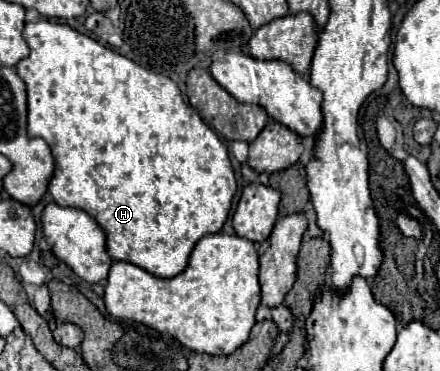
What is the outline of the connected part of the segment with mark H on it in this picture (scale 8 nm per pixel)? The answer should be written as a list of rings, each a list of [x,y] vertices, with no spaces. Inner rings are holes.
[[[48,20],[26,22],[24,40],[30,48],[30,56],[16,64],[16,72],[24,80],[26,90],[28,90],[28,136],[44,138],[48,142],[48,146],[52,148],[52,154],[56,158],[56,170],[54,170],[54,176],[52,176],[50,186],[48,186],[48,192],[52,194],[54,202],[60,206],[78,208],[78,210],[84,210],[86,214],[90,214],[106,232],[108,254],[114,260],[136,264],[158,278],[178,276],[188,266],[188,260],[190,260],[190,254],[192,254],[196,242],[200,238],[204,238],[206,234],[218,234],[222,230],[228,214],[230,214],[232,198],[234,198],[238,186],[236,186],[234,168],[232,168],[230,158],[228,158],[228,148],[216,136],[216,132],[208,124],[204,124],[204,120],[198,116],[198,112],[182,100],[180,88],[168,76],[150,72],[150,70],[134,64],[132,60],[124,58],[122,54],[104,48],[102,44],[92,40],[90,36],[76,32],[66,24],[52,24]]]

